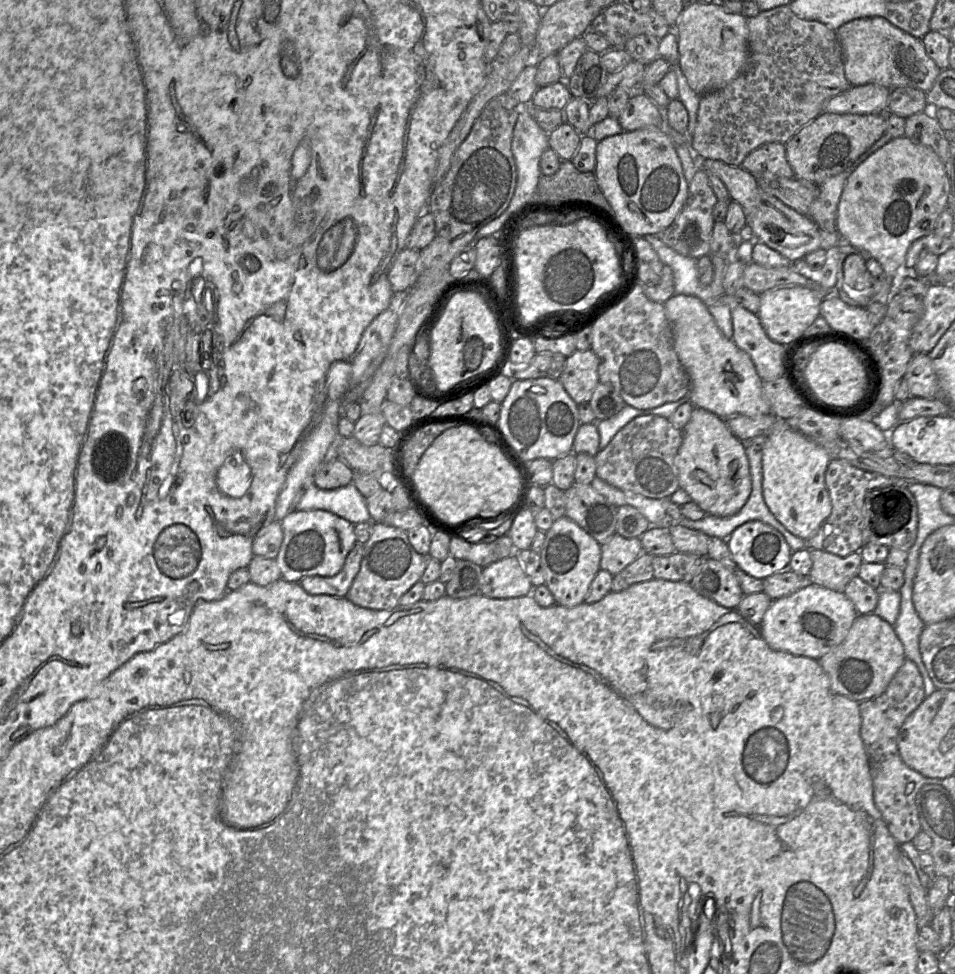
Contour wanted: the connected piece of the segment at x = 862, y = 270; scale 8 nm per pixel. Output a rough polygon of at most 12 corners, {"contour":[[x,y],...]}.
{"contour":[[859,255],[845,258],[843,288],[851,299],[875,296],[873,276]]}

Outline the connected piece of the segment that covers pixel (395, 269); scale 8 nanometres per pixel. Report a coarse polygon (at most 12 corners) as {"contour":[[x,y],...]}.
{"contour":[[403,249],[388,280],[394,293],[417,282],[420,251]]}

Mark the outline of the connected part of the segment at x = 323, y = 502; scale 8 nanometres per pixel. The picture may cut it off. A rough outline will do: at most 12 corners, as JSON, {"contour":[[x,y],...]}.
{"contour":[[308,483],[298,511],[325,510],[352,524],[371,520],[352,483],[323,490]]}

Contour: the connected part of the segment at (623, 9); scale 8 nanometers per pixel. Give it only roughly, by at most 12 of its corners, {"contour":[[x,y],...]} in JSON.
{"contour":[[621,1],[601,10],[590,29],[611,48],[641,34],[672,30],[653,7],[639,13]]}

